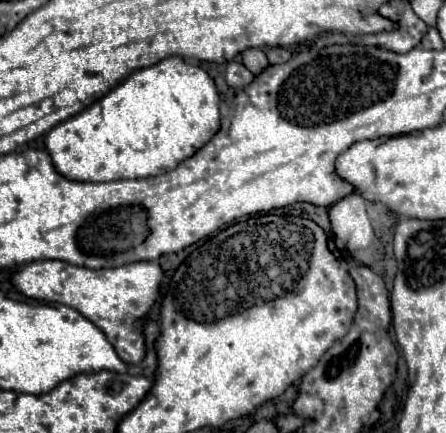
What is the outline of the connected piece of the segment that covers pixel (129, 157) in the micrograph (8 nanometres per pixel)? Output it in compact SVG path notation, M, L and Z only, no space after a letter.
M170 56L150 68L136 70L98 102L56 124L46 134L46 148L56 170L70 180L110 182L122 178L158 176L174 170L182 160L194 156L194 152L198 152L220 130L218 102L220 96L216 84L202 68L184 62L180 56Z

